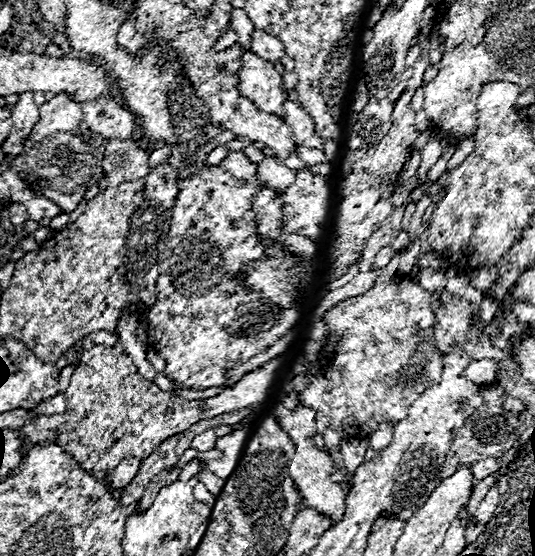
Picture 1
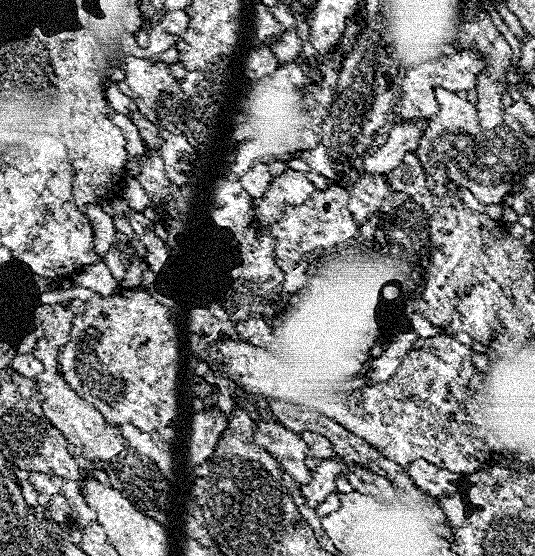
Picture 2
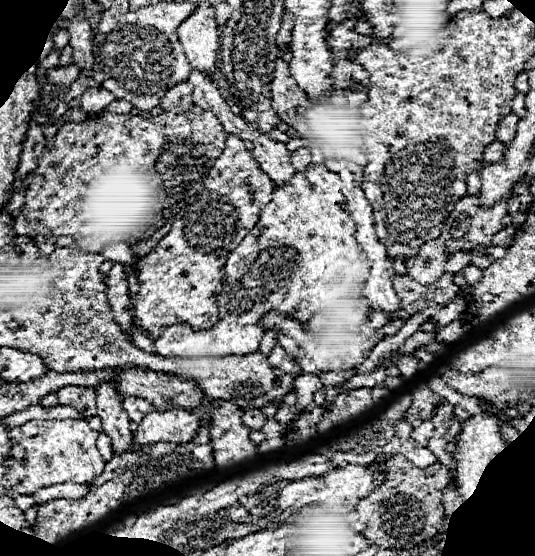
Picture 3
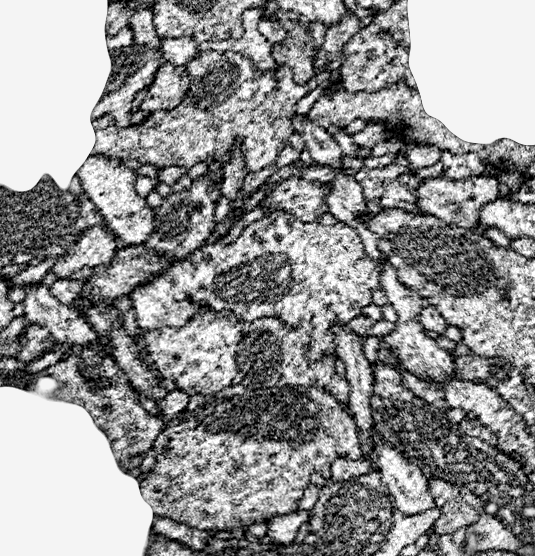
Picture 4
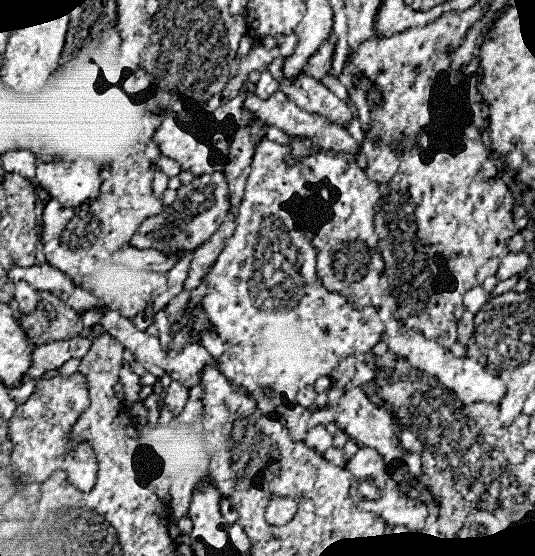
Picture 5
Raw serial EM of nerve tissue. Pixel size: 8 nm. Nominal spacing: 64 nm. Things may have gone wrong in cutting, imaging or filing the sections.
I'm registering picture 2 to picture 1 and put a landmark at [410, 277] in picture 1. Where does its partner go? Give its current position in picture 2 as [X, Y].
[110, 288]

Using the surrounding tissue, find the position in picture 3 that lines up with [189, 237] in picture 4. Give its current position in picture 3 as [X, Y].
[248, 368]

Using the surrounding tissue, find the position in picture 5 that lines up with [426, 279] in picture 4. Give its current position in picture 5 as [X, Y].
[276, 438]

